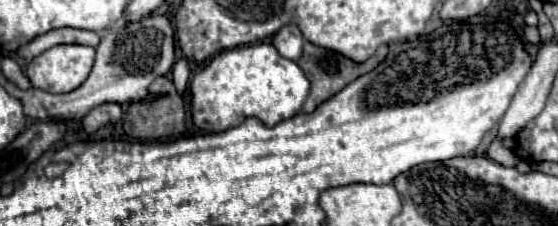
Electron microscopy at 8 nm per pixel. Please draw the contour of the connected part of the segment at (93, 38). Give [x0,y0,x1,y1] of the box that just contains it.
[17,28,101,60]

